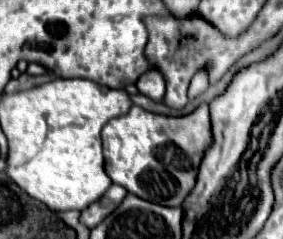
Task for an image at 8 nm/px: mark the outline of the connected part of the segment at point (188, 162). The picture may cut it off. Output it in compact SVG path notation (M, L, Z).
M208 102L200 104L192 114L186 116L164 116L134 106L126 116L114 118L104 126L104 168L114 184L124 186L128 192L162 206L182 206L184 198L192 192L196 176L206 152L206 144L212 144L212 124Z

